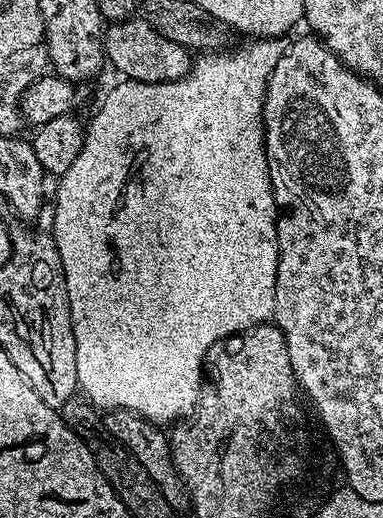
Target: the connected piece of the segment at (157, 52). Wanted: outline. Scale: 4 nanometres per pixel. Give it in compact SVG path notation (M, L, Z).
M141 17L110 22L103 35L103 46L108 66L113 66L121 74L118 76L125 79L137 79L141 83L176 83L191 70L190 52L175 41L167 41L163 33L151 29Z

